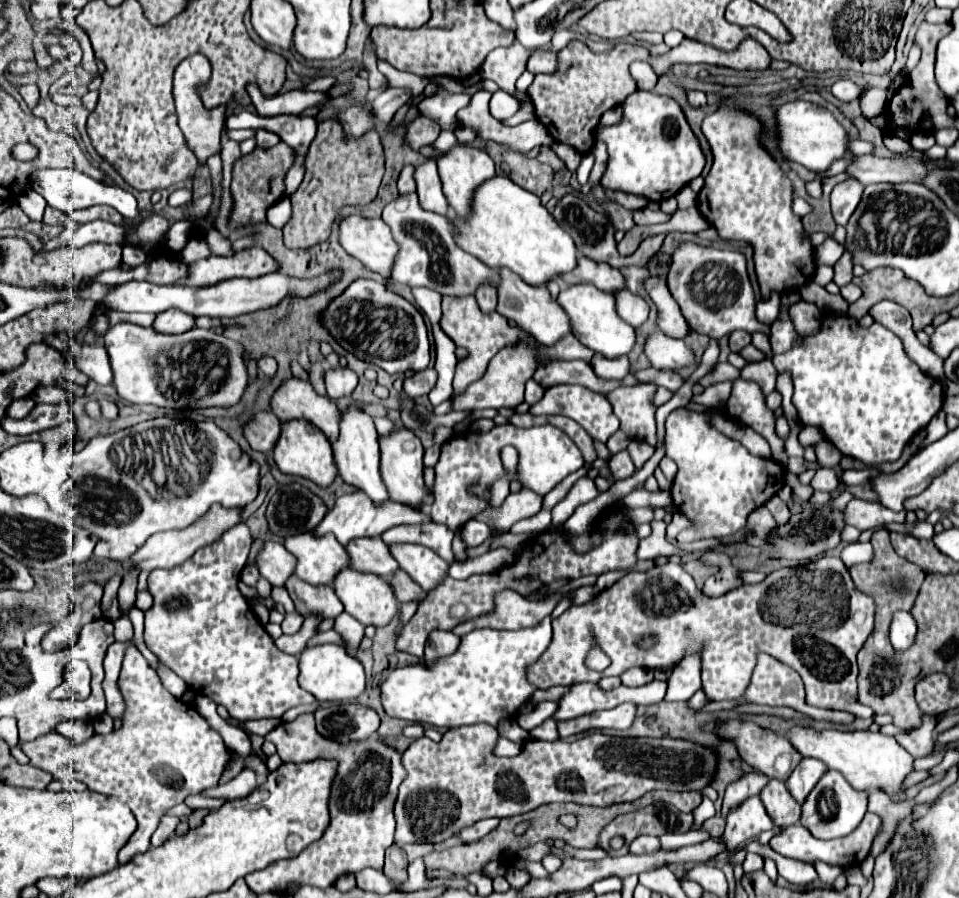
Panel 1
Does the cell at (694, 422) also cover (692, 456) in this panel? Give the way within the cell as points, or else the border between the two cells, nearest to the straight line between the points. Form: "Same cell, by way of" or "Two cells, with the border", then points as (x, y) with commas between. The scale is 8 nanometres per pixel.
Same cell, by way of (690, 439)

